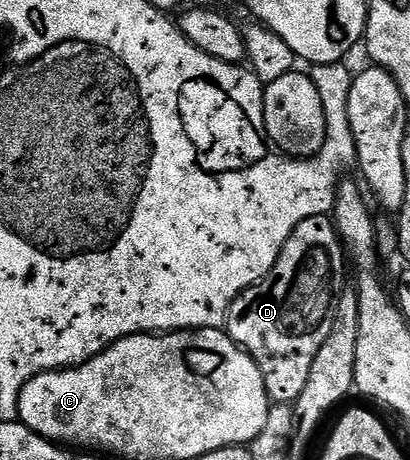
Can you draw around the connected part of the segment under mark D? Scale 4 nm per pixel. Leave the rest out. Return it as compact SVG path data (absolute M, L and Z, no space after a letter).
M330 217L307 218L285 240L277 264L260 282L233 300L225 332L261 368L267 397L275 404L294 404L305 392L309 368L329 328L345 279L345 247Z

